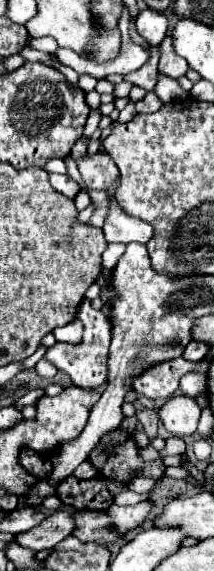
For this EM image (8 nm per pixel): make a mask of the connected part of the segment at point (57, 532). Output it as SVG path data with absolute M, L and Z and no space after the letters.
M57 510L49 514L49 520L45 520L45 524L39 524L27 532L17 534L17 544L33 552L51 550L55 544L59 544L65 536L73 532L71 516L73 512L65 512L65 510Z

